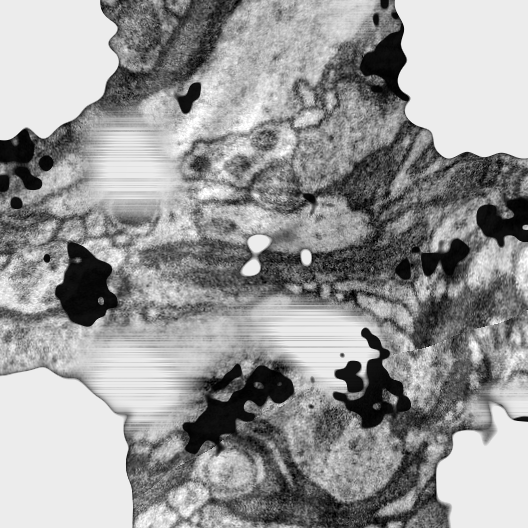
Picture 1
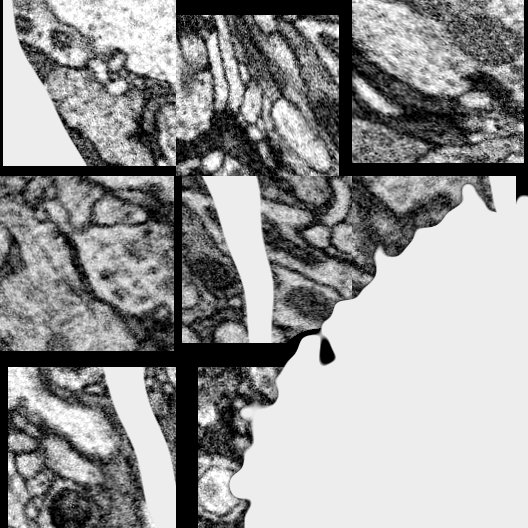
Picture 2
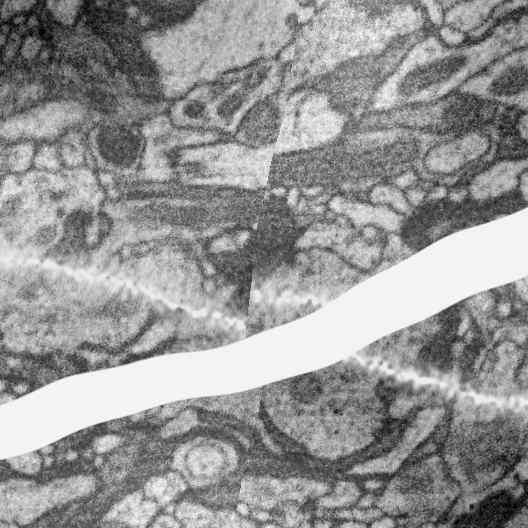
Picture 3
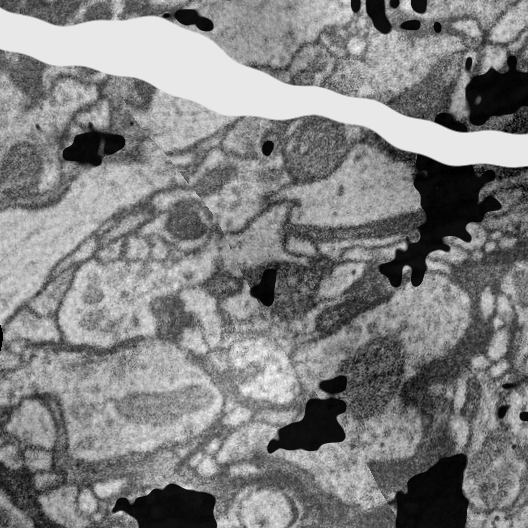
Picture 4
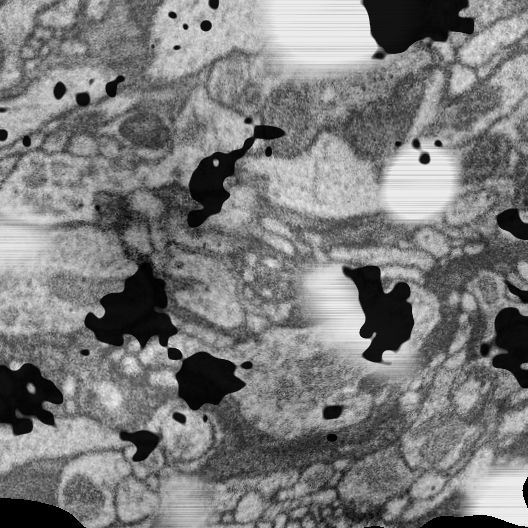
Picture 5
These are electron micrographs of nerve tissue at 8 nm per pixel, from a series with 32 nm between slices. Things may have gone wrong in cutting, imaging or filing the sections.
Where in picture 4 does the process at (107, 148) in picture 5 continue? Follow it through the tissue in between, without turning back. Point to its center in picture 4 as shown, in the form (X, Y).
(159, 249)

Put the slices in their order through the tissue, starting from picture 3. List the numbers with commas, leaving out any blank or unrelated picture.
3, 1, 2, 5, 4

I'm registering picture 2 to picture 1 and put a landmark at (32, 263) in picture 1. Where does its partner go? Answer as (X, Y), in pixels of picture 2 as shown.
(147, 249)

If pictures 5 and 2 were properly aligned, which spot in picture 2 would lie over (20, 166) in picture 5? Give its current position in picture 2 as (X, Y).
(144, 227)

